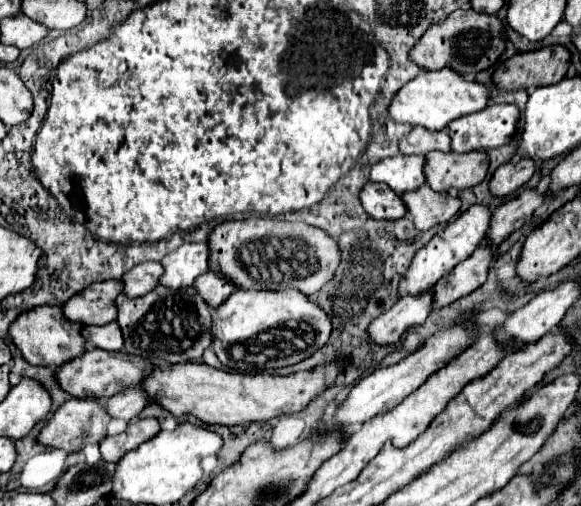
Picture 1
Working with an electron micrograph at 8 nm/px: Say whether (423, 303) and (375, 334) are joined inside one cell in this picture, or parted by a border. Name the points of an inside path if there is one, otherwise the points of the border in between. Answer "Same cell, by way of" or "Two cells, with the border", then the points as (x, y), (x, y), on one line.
Same cell, by way of (398, 320)

